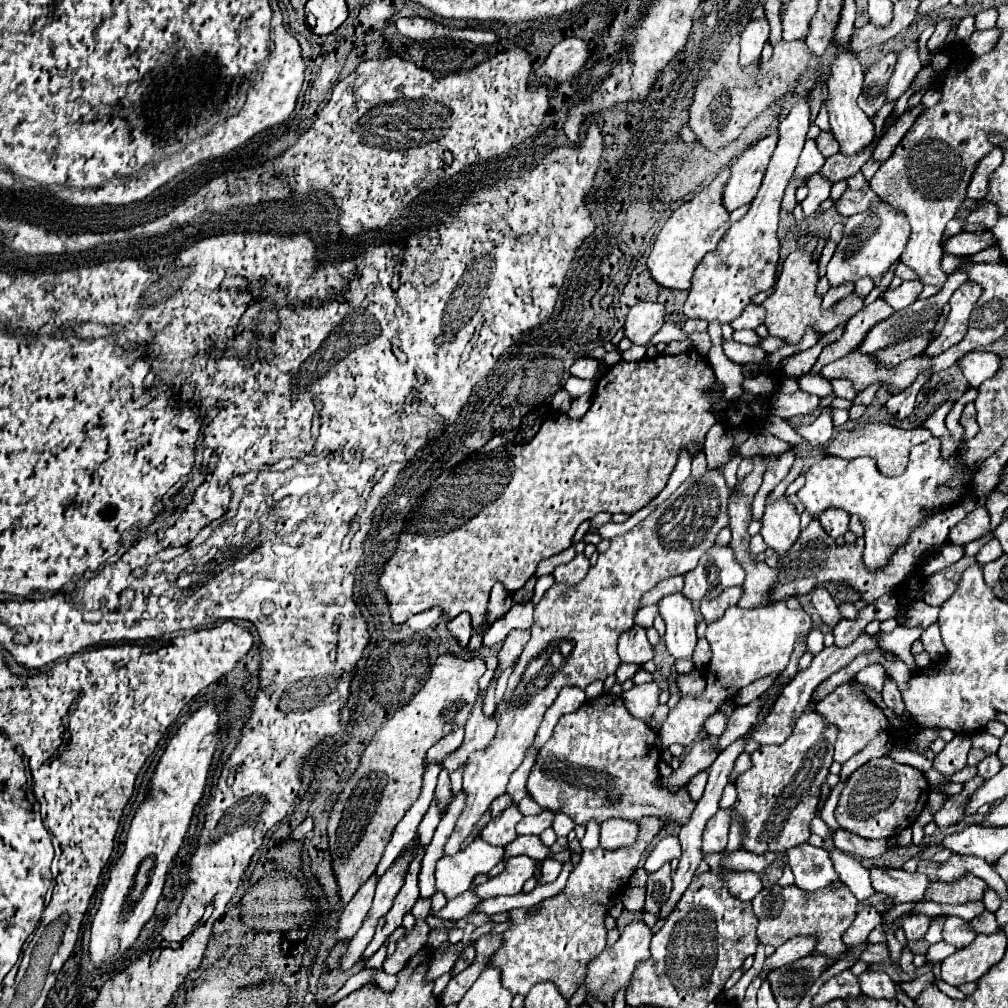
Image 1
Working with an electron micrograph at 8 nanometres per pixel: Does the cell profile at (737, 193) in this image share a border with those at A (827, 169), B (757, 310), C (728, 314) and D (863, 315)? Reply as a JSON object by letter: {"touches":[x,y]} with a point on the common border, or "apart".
{"A":"apart","B":"apart","C":{"touches":[767,165]},"D":"apart"}

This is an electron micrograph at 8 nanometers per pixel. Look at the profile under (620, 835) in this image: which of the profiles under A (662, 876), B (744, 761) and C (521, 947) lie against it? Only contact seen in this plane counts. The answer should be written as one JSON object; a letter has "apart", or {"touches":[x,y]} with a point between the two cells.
{"A":"apart","B":"apart","C":{"touches":[624,847]}}

